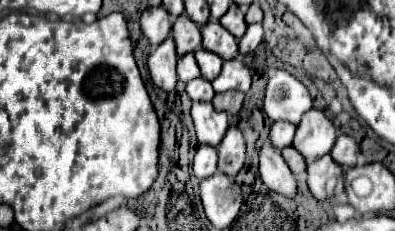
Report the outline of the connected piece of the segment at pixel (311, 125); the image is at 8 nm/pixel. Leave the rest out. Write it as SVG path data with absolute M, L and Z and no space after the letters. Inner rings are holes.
M313 108L303 114L293 138L293 148L299 150L305 162L313 162L323 154L329 154L335 138L337 132L331 120L321 110Z

